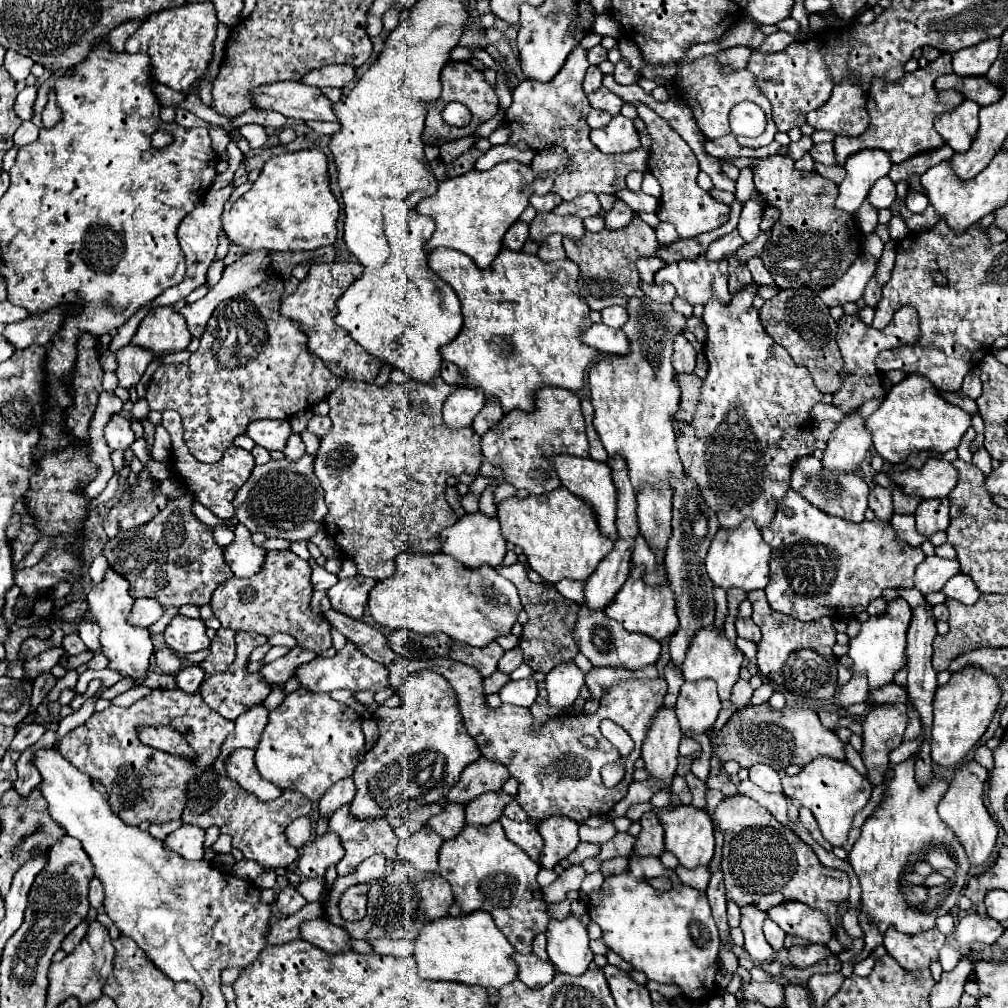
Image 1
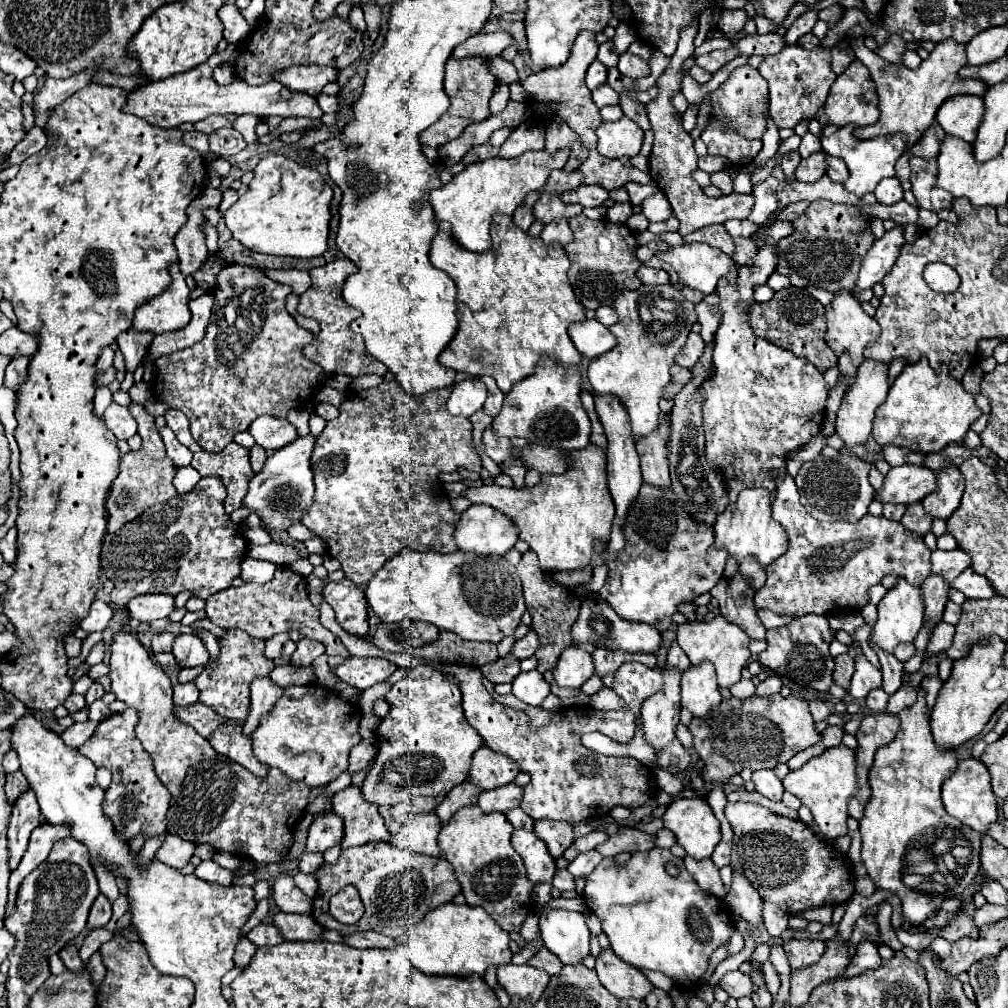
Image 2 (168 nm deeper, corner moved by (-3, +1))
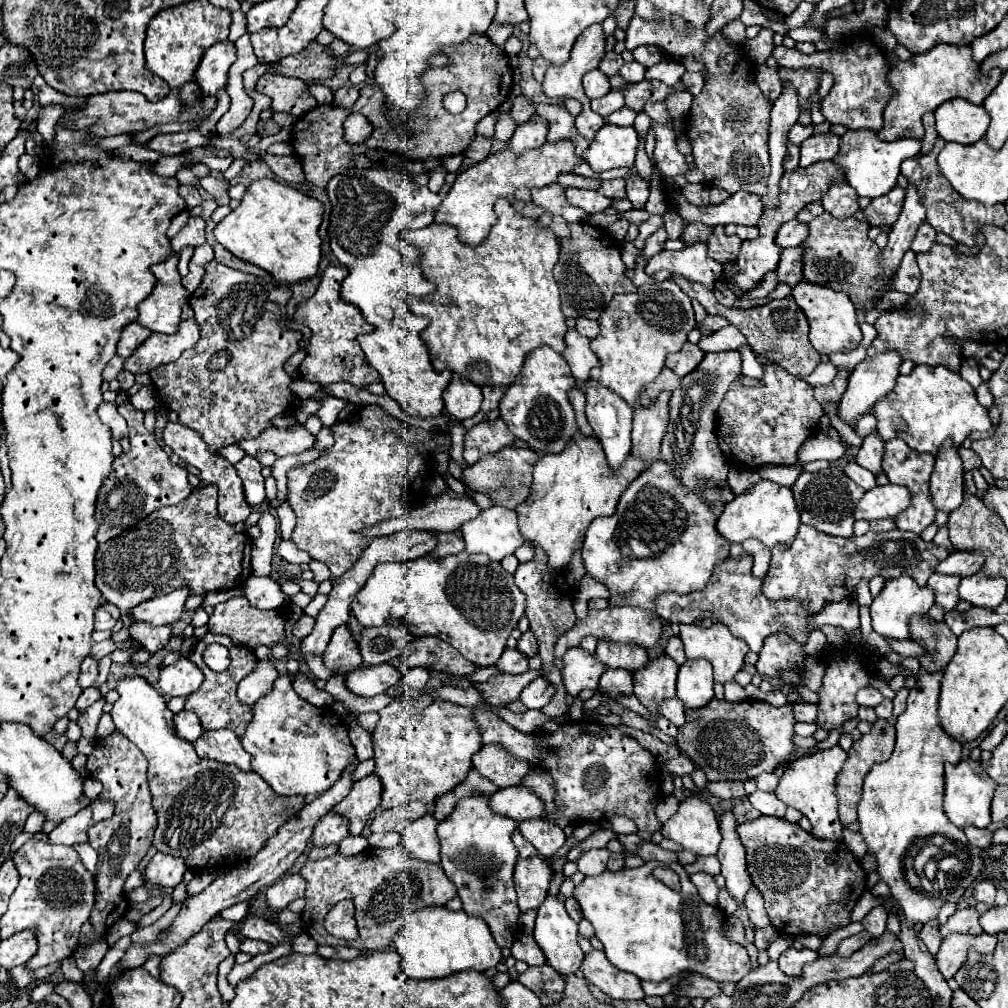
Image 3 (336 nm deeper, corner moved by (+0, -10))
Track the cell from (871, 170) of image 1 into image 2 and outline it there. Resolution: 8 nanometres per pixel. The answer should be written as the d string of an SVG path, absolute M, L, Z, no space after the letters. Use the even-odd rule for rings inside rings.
M843 126L839 128L835 134L831 134L829 138L823 138L823 150L831 156L839 156L847 168L849 168L849 180L845 182L845 188L857 196L863 196L867 192L873 192L875 186L883 180L883 178L891 178L895 176L895 162L897 158L905 152L907 148L907 136L899 134L899 136L881 136L875 140L855 140L853 136L855 126Z

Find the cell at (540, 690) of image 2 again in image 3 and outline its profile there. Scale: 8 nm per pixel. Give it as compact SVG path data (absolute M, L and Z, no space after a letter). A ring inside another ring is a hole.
M536 677L520 693L520 701L526 709L542 709L550 699L552 699L552 685L542 677Z

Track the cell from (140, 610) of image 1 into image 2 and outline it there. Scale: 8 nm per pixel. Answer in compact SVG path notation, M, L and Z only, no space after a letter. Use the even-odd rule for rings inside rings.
M145 594L137 596L127 604L131 618L141 622L153 622L159 618L167 618L175 610L175 596L167 594Z

